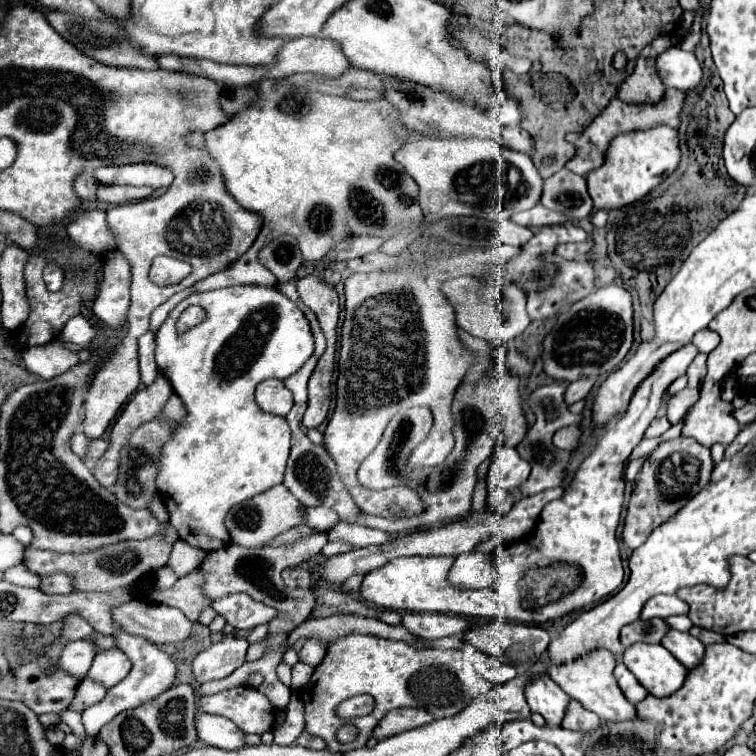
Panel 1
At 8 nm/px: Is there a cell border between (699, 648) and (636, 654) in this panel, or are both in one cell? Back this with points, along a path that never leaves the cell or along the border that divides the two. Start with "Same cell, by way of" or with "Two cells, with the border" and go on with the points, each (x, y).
Two cells, with the border (662, 644), (667, 651), (673, 654), (675, 659), (680, 660), (689, 670)

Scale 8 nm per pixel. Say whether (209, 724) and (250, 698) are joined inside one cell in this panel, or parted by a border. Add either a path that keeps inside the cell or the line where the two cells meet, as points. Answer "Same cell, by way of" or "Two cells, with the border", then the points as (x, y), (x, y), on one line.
Two cells, with the border (200, 710), (211, 715), (230, 719), (246, 734)

